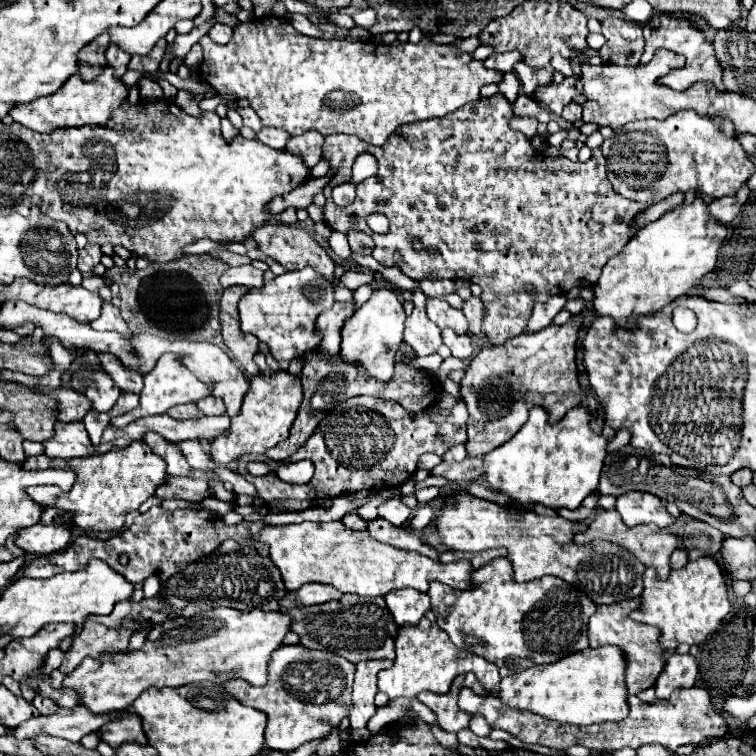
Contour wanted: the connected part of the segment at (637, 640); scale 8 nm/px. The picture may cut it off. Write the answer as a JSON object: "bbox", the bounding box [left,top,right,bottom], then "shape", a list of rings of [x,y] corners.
{"bbox":[588,598,666,694],"shape":[[[640,598],[616,602],[616,604],[610,604],[610,606],[598,606],[596,614],[590,618],[590,624],[588,624],[588,638],[590,638],[592,648],[598,648],[602,644],[616,644],[624,650],[624,654],[628,658],[626,684],[628,684],[630,694],[638,694],[646,688],[652,688],[656,684],[660,672],[666,666],[664,648],[658,644],[660,630],[656,630],[654,626],[634,622],[630,618],[630,612],[634,612],[634,610],[640,610]]]}

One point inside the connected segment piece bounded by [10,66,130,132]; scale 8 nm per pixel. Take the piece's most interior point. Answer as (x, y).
(77, 103)

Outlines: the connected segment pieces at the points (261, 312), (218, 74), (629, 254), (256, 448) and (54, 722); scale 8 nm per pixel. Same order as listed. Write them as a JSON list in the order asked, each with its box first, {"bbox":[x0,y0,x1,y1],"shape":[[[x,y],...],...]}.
[{"bbox":[240,268,334,362],"shape":[[[310,268],[284,272],[282,276],[268,280],[264,288],[250,290],[250,294],[240,300],[240,328],[242,332],[254,334],[260,342],[266,342],[278,362],[290,362],[292,358],[304,356],[308,350],[320,344],[322,336],[316,328],[316,318],[332,304],[334,288],[326,278]]]},{"bbox":[200,16,502,146],"shape":[[[274,16],[238,24],[232,42],[226,46],[218,46],[204,36],[202,48],[204,60],[200,64],[200,78],[220,96],[236,94],[238,98],[248,98],[264,126],[284,128],[290,136],[300,136],[308,130],[316,130],[324,136],[352,134],[374,146],[382,146],[386,138],[404,124],[446,116],[468,102],[476,102],[482,86],[502,80],[500,72],[486,69],[483,61],[474,60],[470,52],[458,52],[452,46],[436,44],[426,38],[418,44],[404,42],[400,46],[352,42],[346,38],[322,40],[304,36],[296,32],[288,20],[278,20]]]},{"bbox":[594,198,726,326],"shape":[[[696,198],[690,206],[680,206],[666,212],[660,220],[646,224],[614,258],[610,258],[600,274],[600,282],[594,286],[594,312],[596,316],[610,316],[618,326],[634,326],[640,314],[650,314],[666,304],[686,294],[688,288],[696,284],[714,270],[718,260],[718,250],[726,240],[726,224],[716,220],[702,198]]]},{"bbox":[210,370,302,464],"shape":[[[262,370],[260,376],[250,378],[250,390],[244,396],[240,414],[232,418],[230,430],[222,434],[222,438],[216,438],[212,442],[210,456],[220,464],[228,464],[244,452],[264,454],[268,448],[286,440],[290,426],[298,414],[298,408],[302,404],[302,396],[302,384],[298,376],[292,376],[286,370],[280,370],[276,374],[264,374]]]},{"bbox":[16,704,116,742],"shape":[[[78,704],[74,708],[58,708],[50,716],[36,716],[18,726],[16,738],[34,738],[38,734],[58,736],[70,742],[80,742],[82,736],[100,730],[106,722],[116,718],[114,714],[94,714],[86,706]]]}]

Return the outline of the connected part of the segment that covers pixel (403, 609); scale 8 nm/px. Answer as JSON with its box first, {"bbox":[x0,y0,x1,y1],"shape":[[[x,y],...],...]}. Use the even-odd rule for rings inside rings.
{"bbox":[386,588,430,626],"shape":[[[400,588],[400,590],[392,590],[386,596],[386,604],[388,610],[394,616],[394,622],[398,626],[404,626],[408,622],[416,622],[420,620],[426,610],[430,608],[430,598],[424,592],[418,592],[414,588]]]}

